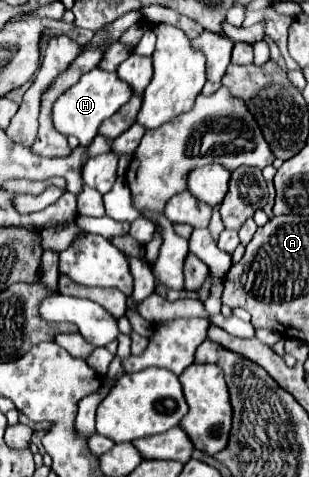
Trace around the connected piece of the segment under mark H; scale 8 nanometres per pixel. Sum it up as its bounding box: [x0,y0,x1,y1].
[52,67,134,147]

